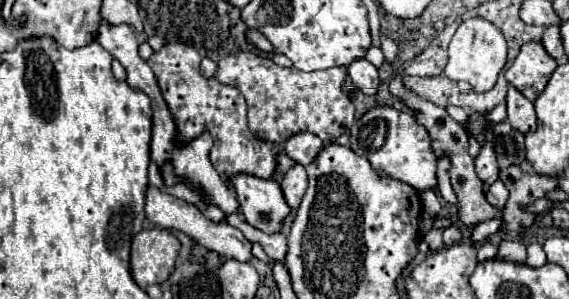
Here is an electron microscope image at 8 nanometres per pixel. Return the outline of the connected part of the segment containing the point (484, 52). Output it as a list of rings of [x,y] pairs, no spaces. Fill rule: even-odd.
[[[482,17],[466,19],[450,41],[450,59],[444,75],[454,81],[468,81],[476,93],[490,91],[496,85],[498,73],[506,65],[506,39],[504,33]]]

